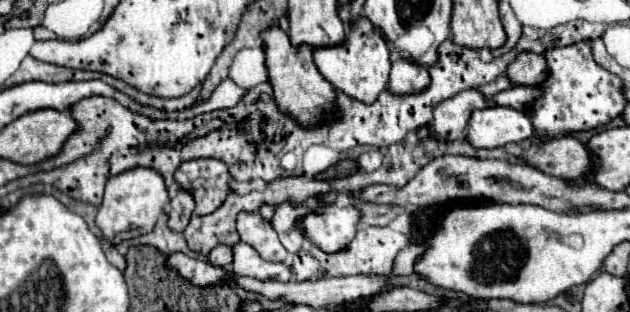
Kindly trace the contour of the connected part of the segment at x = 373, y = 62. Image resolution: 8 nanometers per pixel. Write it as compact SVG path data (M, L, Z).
M360 17L350 25L350 31L340 45L332 47L316 47L314 49L314 63L318 71L334 85L334 89L344 91L346 95L362 101L362 103L374 103L378 93L386 89L388 85L388 73L390 73L390 51L380 35L380 31L370 25L366 17Z

